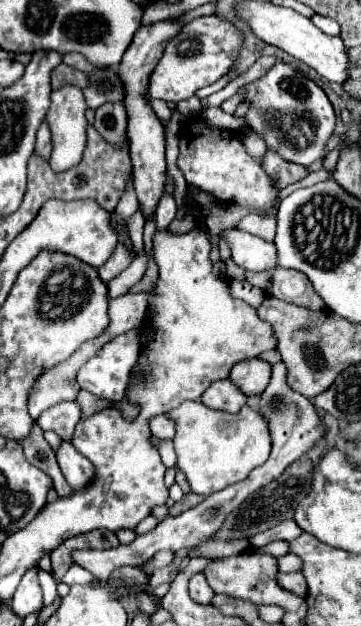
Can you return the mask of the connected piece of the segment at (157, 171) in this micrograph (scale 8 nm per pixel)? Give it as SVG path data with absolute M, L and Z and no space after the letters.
M178 19L154 23L150 27L140 27L126 49L120 65L118 65L118 75L122 77L122 83L126 85L126 115L128 115L128 139L130 139L130 157L132 157L132 177L134 177L134 187L138 193L140 201L140 211L146 219L150 219L156 211L156 205L162 197L164 183L166 183L166 158L165 158L165 132L164 125L156 117L150 101L148 101L148 81L158 65L166 43L182 29Z

